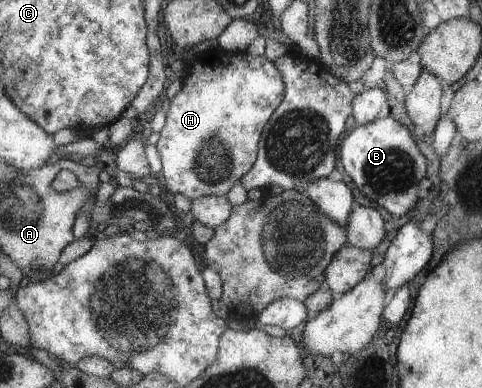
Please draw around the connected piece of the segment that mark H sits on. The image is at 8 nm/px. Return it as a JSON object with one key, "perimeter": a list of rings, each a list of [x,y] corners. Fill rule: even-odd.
{"perimeter":[[[218,44],[213,49],[199,52],[193,62],[183,66],[182,74],[183,86],[170,99],[166,124],[156,144],[163,159],[163,185],[168,192],[182,195],[191,203],[199,197],[226,196],[258,161],[263,131],[285,99],[283,73],[277,69],[275,61],[264,54],[229,53]]]}

